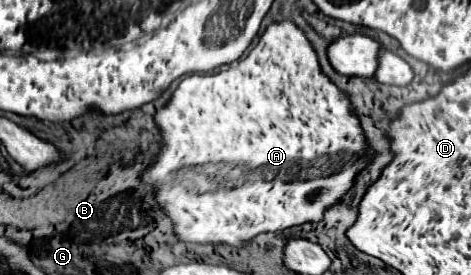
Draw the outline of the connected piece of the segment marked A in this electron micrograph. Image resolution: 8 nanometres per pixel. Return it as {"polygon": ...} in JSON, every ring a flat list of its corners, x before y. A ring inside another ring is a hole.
{"polygon":[[290,19,269,25,247,59,225,67,225,71,217,75,185,77,167,107,157,109,155,121,165,145,157,161,143,173,143,181,157,187,159,207,163,207,175,223,175,233,181,241,241,247,259,233,321,221,325,209,339,201,353,185,355,175,375,159,357,115,349,109,347,95,321,73,313,47],[217,163,227,169,223,169,223,173,199,173,201,167],[201,217,213,221,199,223,197,219]]}

